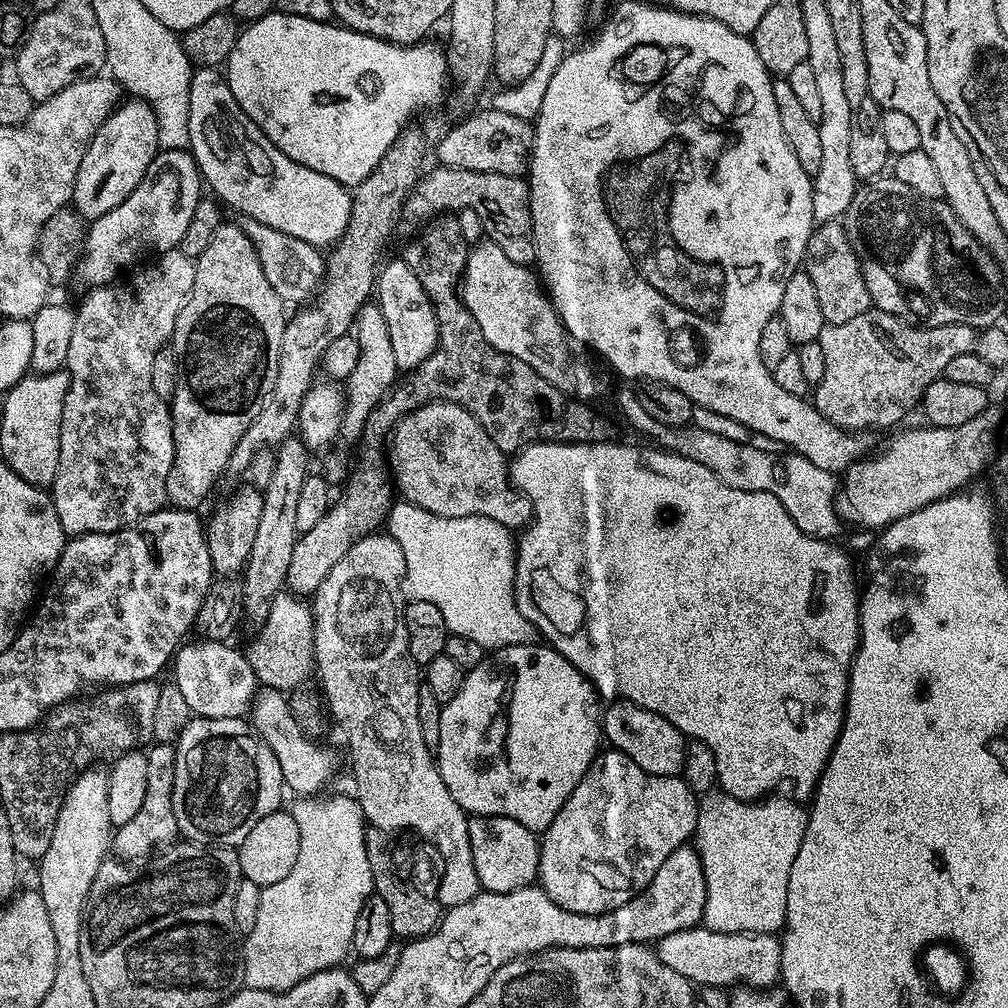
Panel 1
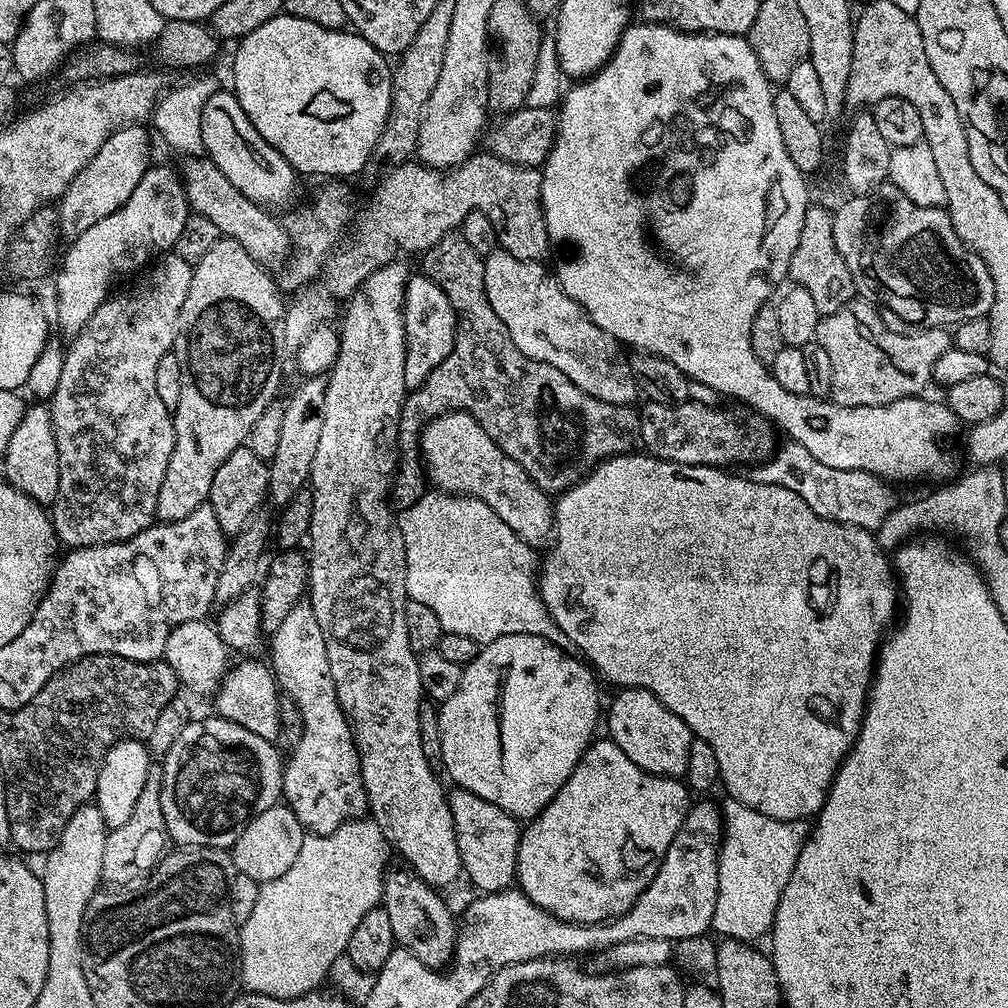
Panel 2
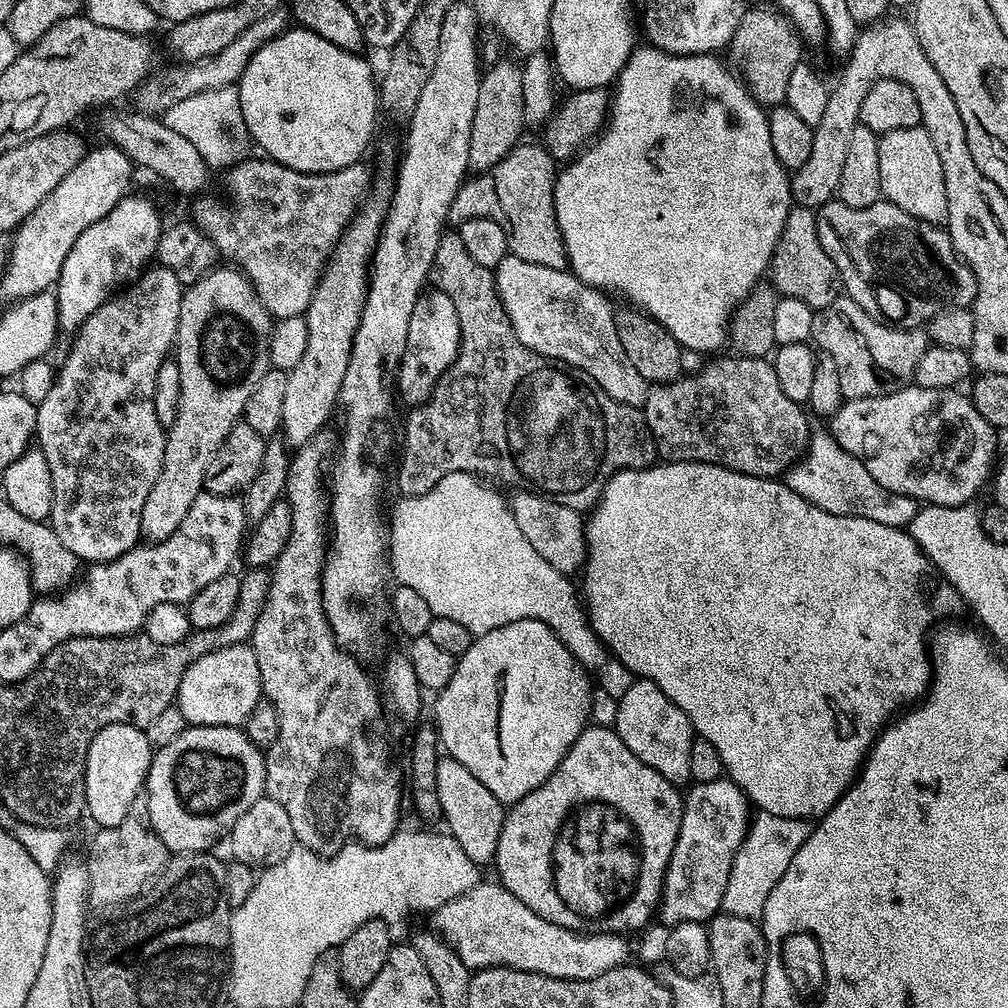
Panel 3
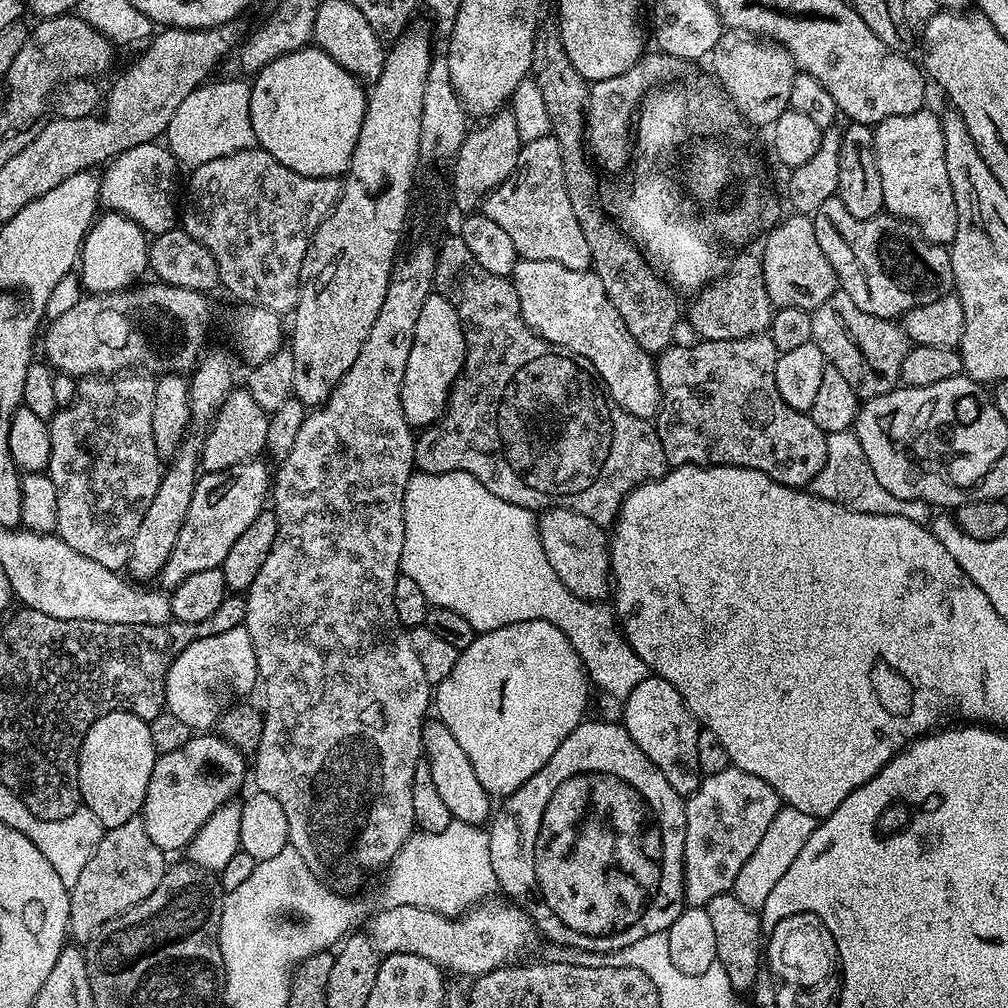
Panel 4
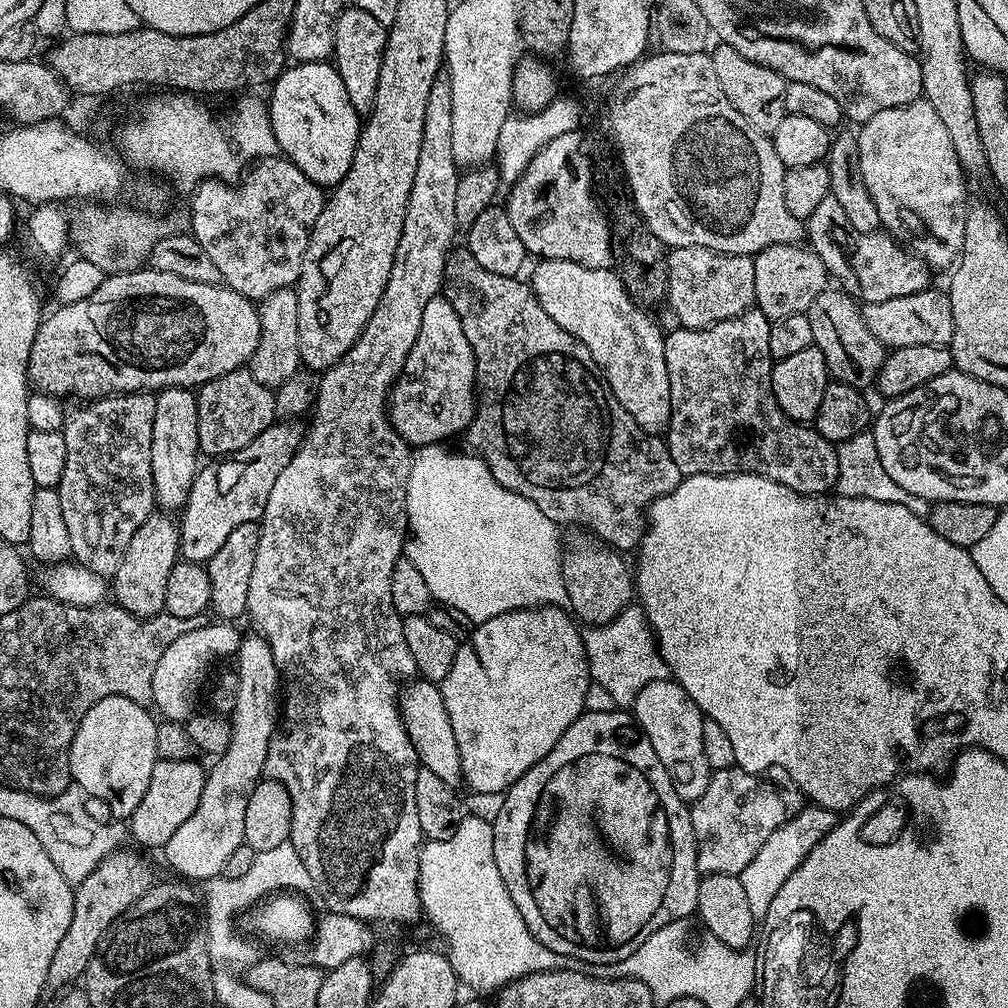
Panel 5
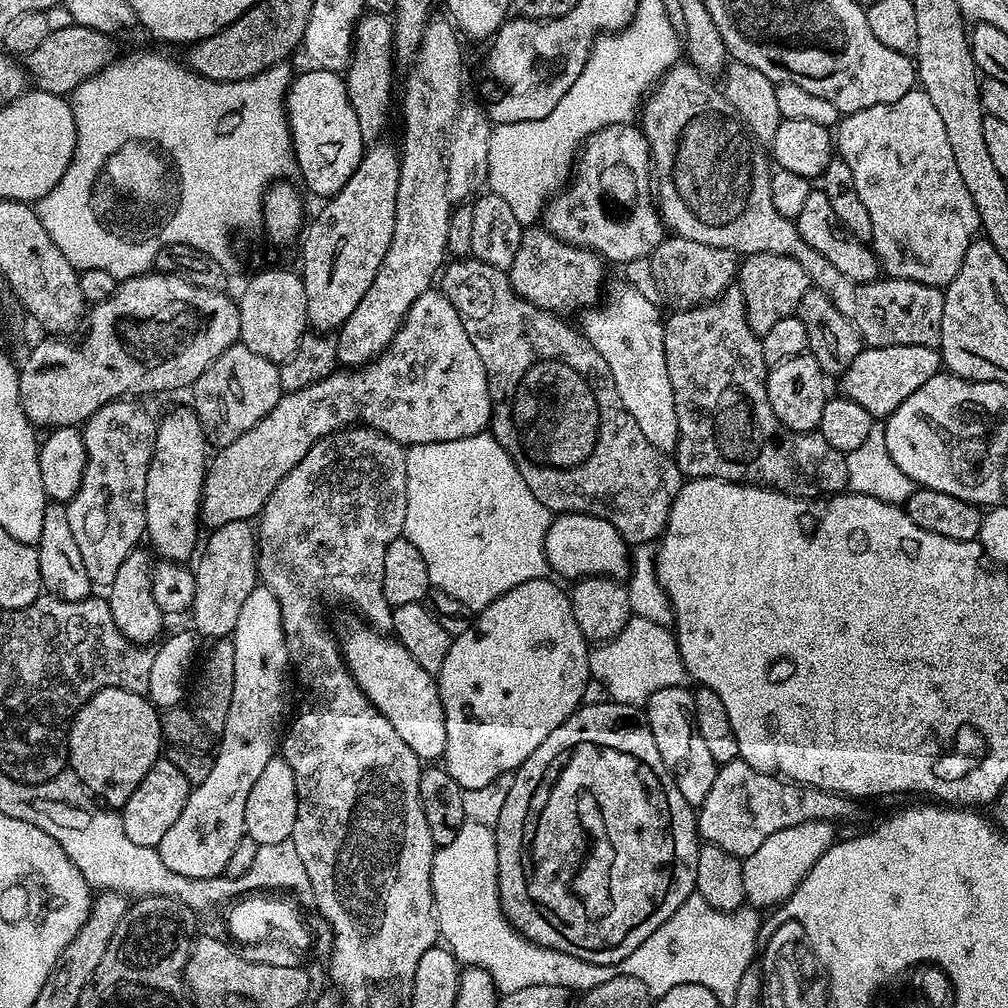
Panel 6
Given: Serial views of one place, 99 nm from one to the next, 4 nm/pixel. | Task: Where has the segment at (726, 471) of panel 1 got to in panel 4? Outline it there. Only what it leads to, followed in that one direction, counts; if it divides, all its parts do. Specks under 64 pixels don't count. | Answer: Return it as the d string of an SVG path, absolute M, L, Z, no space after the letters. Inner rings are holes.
M855 431L829 432L826 466L818 470L812 479L810 491L814 496L821 496L835 504L841 504L851 512L866 514L894 514L902 518L910 518L910 522L918 522L925 526L931 525L934 519L933 505L921 500L894 498L878 478L874 478L874 470L870 470L870 462L866 462L866 454L862 452L862 442L858 442Z

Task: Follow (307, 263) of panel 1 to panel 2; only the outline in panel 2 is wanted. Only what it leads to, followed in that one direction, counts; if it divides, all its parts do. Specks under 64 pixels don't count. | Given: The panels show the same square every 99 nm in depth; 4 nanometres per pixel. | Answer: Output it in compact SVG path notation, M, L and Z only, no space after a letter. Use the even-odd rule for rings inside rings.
M184 156L182 162L184 165L179 165L178 171L184 181L184 193L192 212L202 214L202 218L210 218L210 222L218 226L221 237L238 242L242 250L254 258L254 262L273 266L287 261L290 255L287 227L281 221L279 224L265 205L255 204L246 198L246 194L236 189L230 178L226 178L226 174L222 174L222 170L218 170L218 166L214 166L207 156Z

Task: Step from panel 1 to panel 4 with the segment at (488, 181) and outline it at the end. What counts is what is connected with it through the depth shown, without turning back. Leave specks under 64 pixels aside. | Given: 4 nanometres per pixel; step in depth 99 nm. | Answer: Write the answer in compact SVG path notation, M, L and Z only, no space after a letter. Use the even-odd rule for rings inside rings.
M549 134L521 143L516 171L499 184L495 192L484 197L482 212L510 234L519 259L558 262L579 272L592 268L586 234L582 234L582 226L578 226L578 218L574 218L574 206L564 185L560 143L555 136ZM259 146L214 158L214 162L197 164L191 172L188 193L184 192L182 196L178 224L190 238L198 238L198 242L214 254L222 288L244 300L240 302L245 305L281 314L291 313L300 297L300 271L306 250L318 226L339 200L341 181L331 176L314 178L298 174L282 166L278 158Z

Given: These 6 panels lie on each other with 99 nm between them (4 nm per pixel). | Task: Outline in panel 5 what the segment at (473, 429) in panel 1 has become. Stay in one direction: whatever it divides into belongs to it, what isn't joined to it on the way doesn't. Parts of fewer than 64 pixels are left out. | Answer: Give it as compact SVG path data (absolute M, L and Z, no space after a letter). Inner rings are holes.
M572 530L560 557L567 607L581 625L603 628L634 600L634 572L623 555L587 530Z

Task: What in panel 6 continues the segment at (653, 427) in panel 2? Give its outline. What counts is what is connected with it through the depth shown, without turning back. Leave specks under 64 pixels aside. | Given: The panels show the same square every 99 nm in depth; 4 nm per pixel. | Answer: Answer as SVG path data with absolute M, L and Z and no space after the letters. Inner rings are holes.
M738 286L727 288L715 302L699 305L695 308L676 310L673 316L663 321L664 326L664 353L666 354L666 370L670 374L670 386L674 390L674 414L678 414L678 430L680 437L676 443L674 459L685 477L701 480L722 480L730 484L750 484L771 488L773 492L784 492L787 496L798 496L802 500L814 500L827 498L843 493L848 487L846 478L845 453L834 450L826 438L822 438L819 431L814 432L791 432L786 425L780 421L778 414L768 401L766 382L768 381L768 367L762 358L762 346L760 337L754 330L750 330L750 322L746 318L746 302L742 298L742 290Z

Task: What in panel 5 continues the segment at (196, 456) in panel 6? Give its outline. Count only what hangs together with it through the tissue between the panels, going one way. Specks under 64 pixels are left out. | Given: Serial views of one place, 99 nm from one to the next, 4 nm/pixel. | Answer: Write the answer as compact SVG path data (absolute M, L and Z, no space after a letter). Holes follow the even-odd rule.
M161 388L155 393L150 470L154 478L156 503L161 509L183 509L198 471L196 456L201 455L198 442L198 406L191 388Z

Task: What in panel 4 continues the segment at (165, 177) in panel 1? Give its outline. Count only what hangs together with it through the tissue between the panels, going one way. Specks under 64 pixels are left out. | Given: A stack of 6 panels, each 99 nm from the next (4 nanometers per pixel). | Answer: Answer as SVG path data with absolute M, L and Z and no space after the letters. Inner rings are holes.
M105 211L88 229L88 235L85 236L84 244L80 247L79 283L83 287L85 284L88 287L85 289L92 294L123 292L124 289L133 287L141 279L139 276L149 271L149 243L145 231L131 218L122 213Z

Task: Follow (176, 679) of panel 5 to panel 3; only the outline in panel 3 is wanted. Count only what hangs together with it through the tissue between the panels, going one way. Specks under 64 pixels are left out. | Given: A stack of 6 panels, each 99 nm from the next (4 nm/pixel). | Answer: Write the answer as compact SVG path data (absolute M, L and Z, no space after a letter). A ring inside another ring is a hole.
M251 643L235 644L229 648L207 652L202 658L198 658L196 663L188 667L188 672L182 676L180 683L178 707L190 722L194 722L195 727L226 726L227 728L240 728L241 725L246 724L261 699L262 689L258 658L254 658Z

